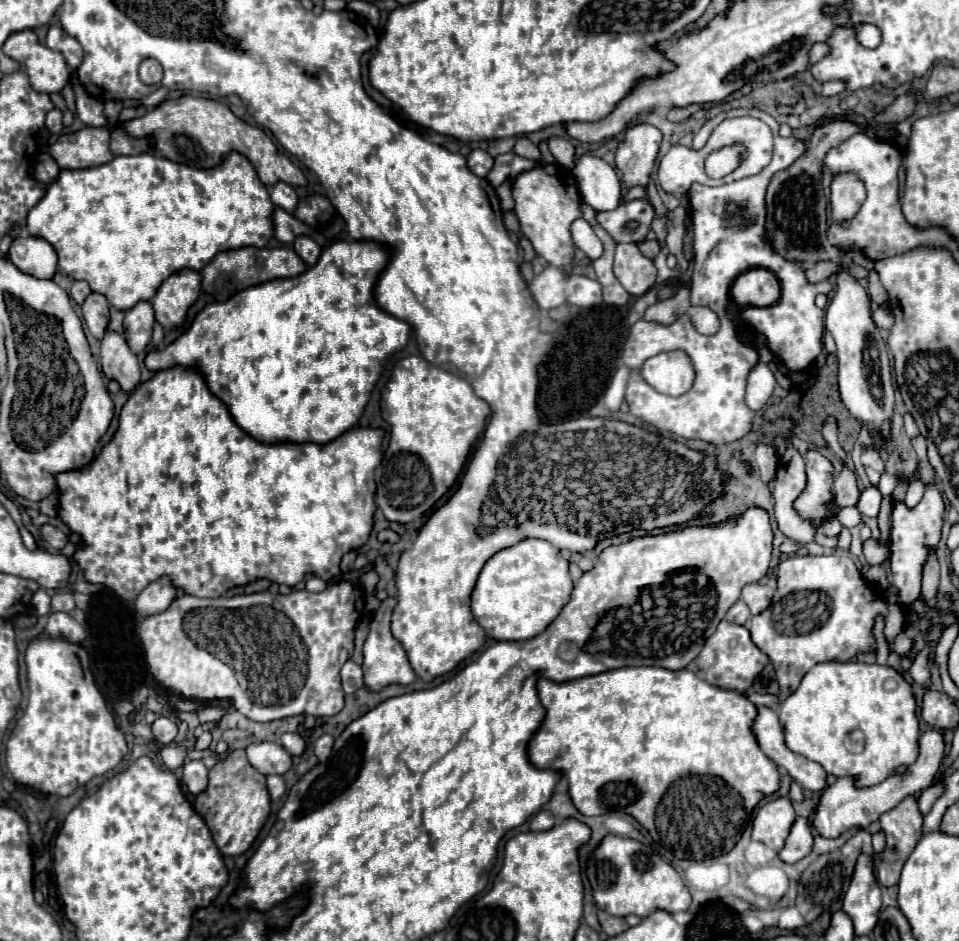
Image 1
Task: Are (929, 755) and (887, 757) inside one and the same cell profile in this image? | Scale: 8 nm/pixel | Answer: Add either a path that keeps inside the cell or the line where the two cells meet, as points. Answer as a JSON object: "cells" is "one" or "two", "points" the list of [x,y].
{"cells":"two","points":[[907,767],[910,766],[910,764],[913,764],[918,759],[920,753],[919,739],[921,734]]}

